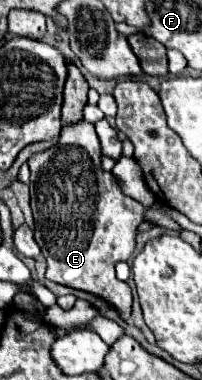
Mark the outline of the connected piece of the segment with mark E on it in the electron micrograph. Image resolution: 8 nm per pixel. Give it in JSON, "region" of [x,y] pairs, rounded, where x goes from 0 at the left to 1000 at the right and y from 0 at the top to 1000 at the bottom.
{"region":[[[455,324],[317,329],[277,387],[168,408],[149,439],[149,539],[178,582],[168,629],[238,692],[228,734],[455,771],[634,845],[653,766],[564,724],[584,687],[634,687],[673,650],[673,597],[713,545],[624,518],[564,461],[495,439],[495,371]]]}

